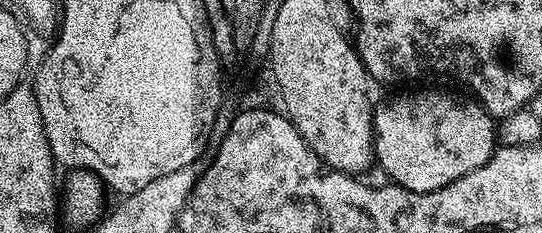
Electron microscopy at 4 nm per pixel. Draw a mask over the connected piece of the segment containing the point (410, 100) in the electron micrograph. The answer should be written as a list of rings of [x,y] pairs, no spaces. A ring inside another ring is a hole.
[[[395,97],[388,105],[374,110],[375,156],[388,182],[409,192],[435,192],[481,167],[497,148],[496,122],[478,103],[466,105],[451,97]]]

